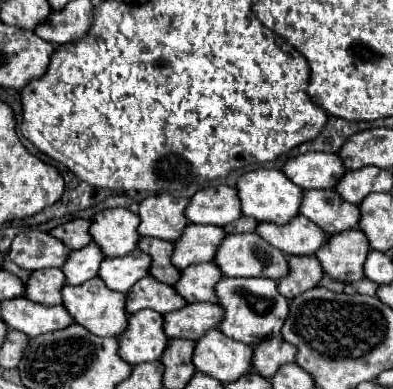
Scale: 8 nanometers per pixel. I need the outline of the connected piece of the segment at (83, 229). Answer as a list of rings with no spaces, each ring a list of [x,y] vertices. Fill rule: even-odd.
[[[73,219],[73,221],[67,221],[67,223],[51,229],[49,235],[63,241],[65,247],[69,247],[69,249],[81,249],[87,243],[91,243],[89,225],[91,225],[91,221],[87,221],[87,219]]]

